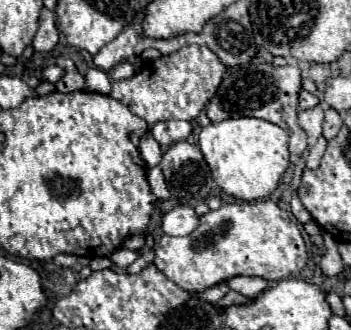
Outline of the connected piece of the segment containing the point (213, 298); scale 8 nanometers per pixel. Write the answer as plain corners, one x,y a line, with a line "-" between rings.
222,283
222,285
216,285
216,287
200,293
198,297
200,297
200,299
206,299
206,301
210,301
210,303
218,303
218,301
222,299
222,295
226,295
228,291
230,291
230,287
228,287
226,283

